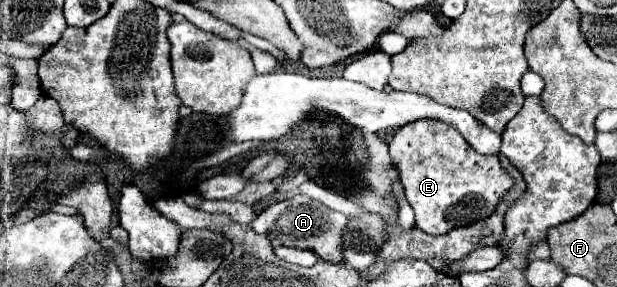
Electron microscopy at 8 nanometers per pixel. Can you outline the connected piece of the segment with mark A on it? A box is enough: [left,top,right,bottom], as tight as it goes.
[248,195,348,263]

